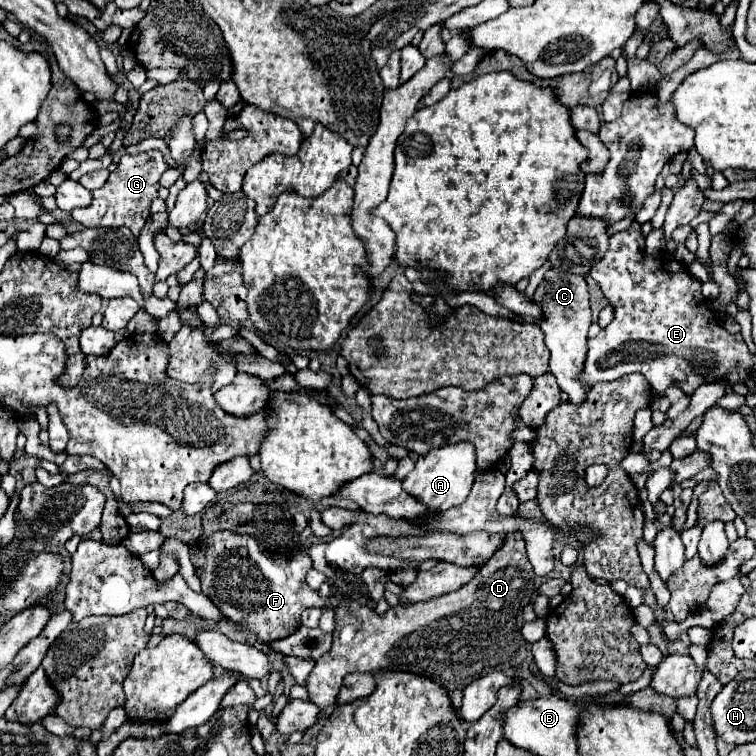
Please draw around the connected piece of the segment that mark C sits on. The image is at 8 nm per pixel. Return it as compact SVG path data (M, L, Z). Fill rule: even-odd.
M549 269L539 283L533 301L545 311L545 323L539 323L545 333L545 347L551 353L549 369L555 375L561 391L567 395L571 403L583 403L589 389L581 387L577 377L583 371L585 355L587 355L587 331L591 325L591 309L589 309L589 287L583 275L573 275L567 271Z

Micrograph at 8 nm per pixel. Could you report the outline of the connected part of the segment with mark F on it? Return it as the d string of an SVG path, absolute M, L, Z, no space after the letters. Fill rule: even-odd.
M217 531L207 541L203 541L203 543L197 541L195 547L191 547L191 561L201 577L203 593L209 595L209 599L213 599L213 603L217 603L217 607L221 607L221 613L227 615L227 619L231 619L237 625L245 625L251 631L251 635L255 635L261 643L267 643L273 639L283 639L285 635L291 635L301 625L299 617L301 617L303 609L325 607L319 593L313 591L305 583L305 575L313 567L309 555L297 555L291 559L271 555L251 535Z

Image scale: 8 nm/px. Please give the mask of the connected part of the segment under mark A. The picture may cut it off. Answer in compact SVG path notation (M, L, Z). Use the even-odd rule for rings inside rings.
M455 443L443 445L439 449L431 449L429 453L417 457L415 469L403 479L403 489L413 497L421 499L431 509L451 509L461 505L475 481L475 451L471 443Z

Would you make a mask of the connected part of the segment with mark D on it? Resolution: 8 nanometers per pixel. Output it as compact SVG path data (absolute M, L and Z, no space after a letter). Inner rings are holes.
M509 533L505 539L505 545L477 571L475 579L471 579L465 587L445 593L437 599L413 603L413 605L397 605L391 607L385 615L377 615L373 609L367 607L367 611L355 611L359 607L353 601L343 599L339 609L335 609L335 631L333 631L333 647L327 655L323 655L319 661L315 661L315 669L307 679L307 691L311 701L325 709L337 701L337 693L341 689L341 683L345 675L361 671L411 671L415 675L425 675L429 679L435 679L443 689L465 689L471 681L491 673L491 671L511 671L521 667L529 657L529 643L521 635L523 627L523 607L531 601L535 589L535 575L533 567L525 553L525 541L519 533ZM345 625L355 627L355 641L341 645L339 643L339 631Z

